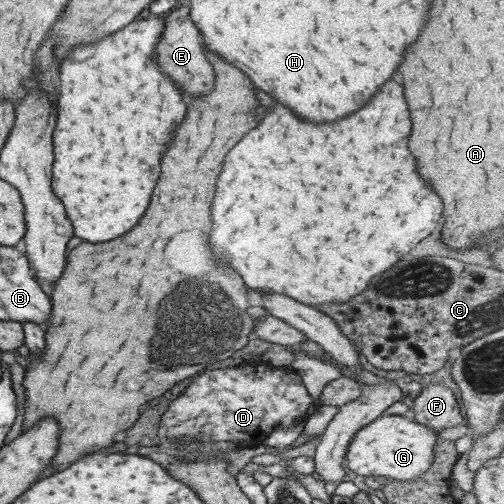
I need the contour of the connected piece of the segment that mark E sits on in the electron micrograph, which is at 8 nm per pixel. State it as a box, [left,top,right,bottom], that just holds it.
[154,4,213,106]

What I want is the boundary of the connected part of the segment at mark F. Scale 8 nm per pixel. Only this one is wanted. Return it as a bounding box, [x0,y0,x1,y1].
[409,381,465,433]

